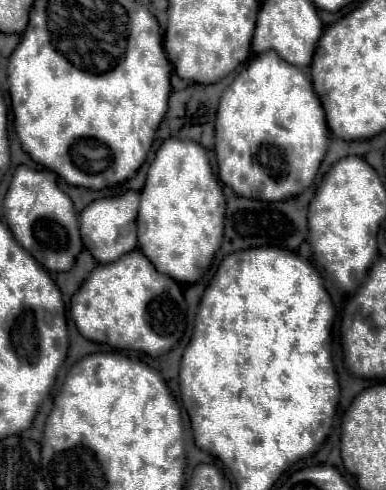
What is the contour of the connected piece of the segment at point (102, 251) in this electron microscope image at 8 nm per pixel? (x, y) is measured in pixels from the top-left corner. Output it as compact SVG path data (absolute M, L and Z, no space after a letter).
M127 191L119 197L107 197L93 201L79 217L81 223L81 235L85 241L85 247L93 253L93 257L99 263L111 263L125 255L127 251L133 251L137 245L137 209L139 209L139 191Z

